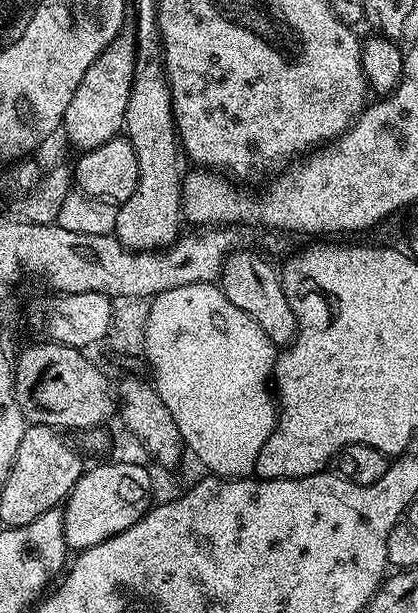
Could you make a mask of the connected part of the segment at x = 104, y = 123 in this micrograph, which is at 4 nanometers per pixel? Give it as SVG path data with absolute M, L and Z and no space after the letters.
M123 29L107 45L103 53L83 73L83 81L79 89L75 89L71 97L71 105L67 105L67 113L63 120L63 135L70 139L75 146L81 147L82 152L95 149L107 141L118 138L122 134L127 113L127 101L131 97L131 81L135 69L135 49L137 37L132 30Z

